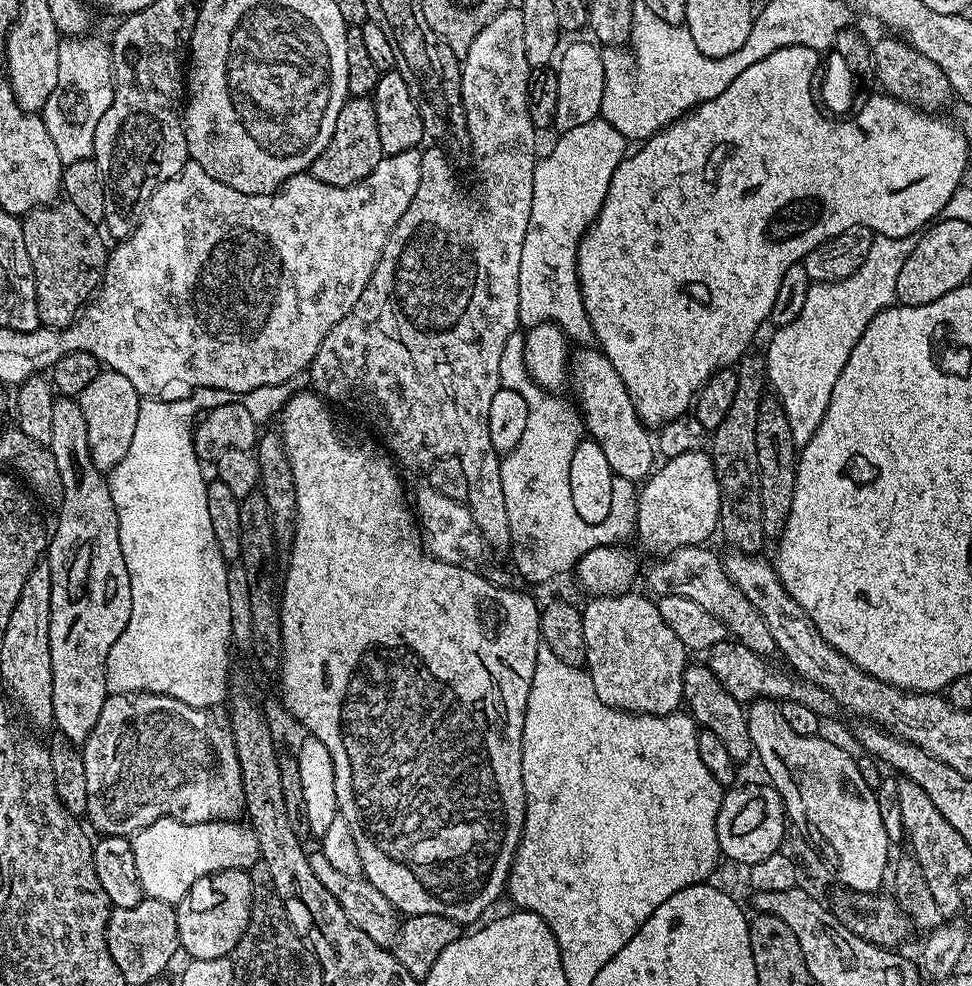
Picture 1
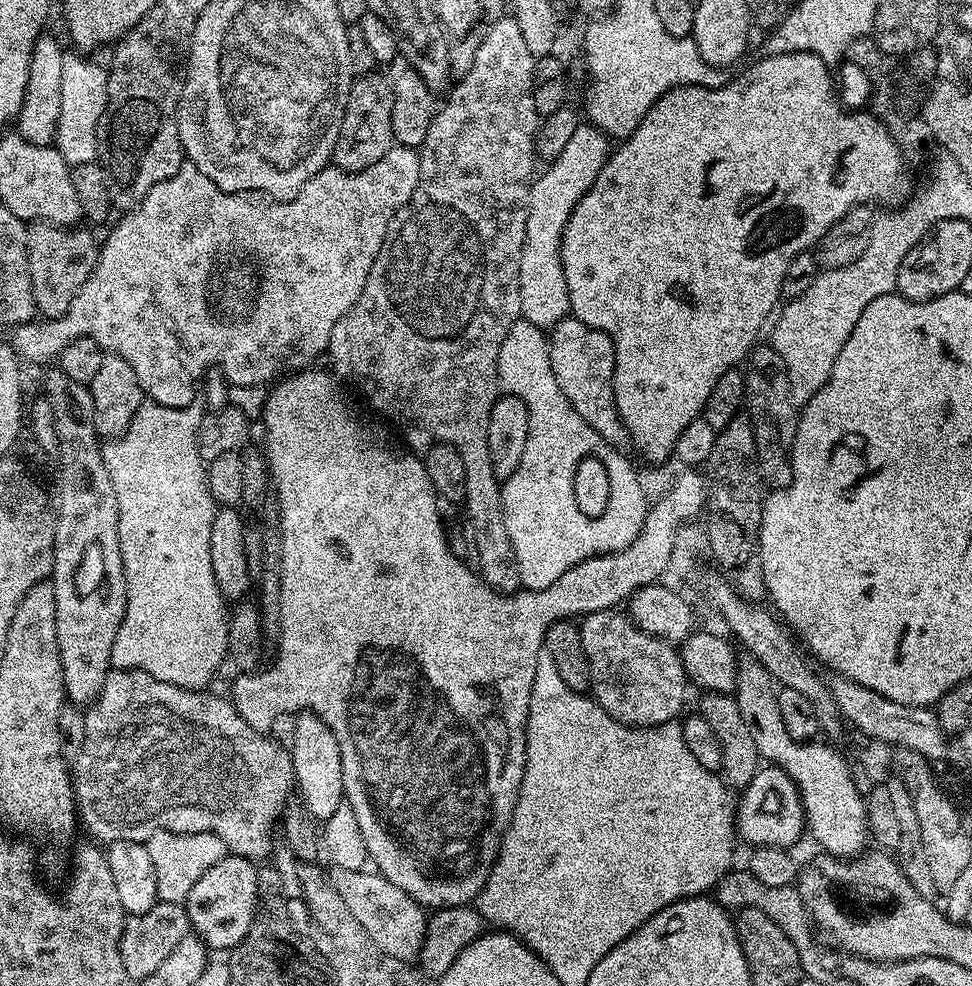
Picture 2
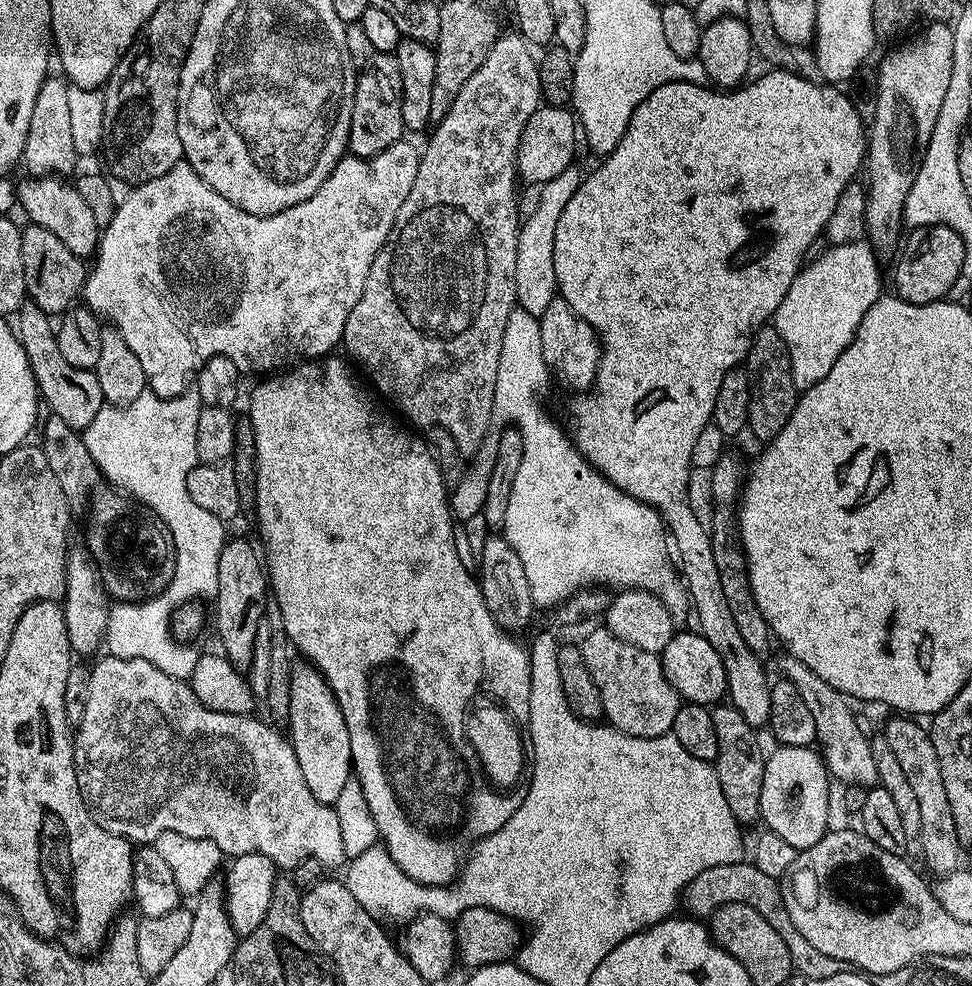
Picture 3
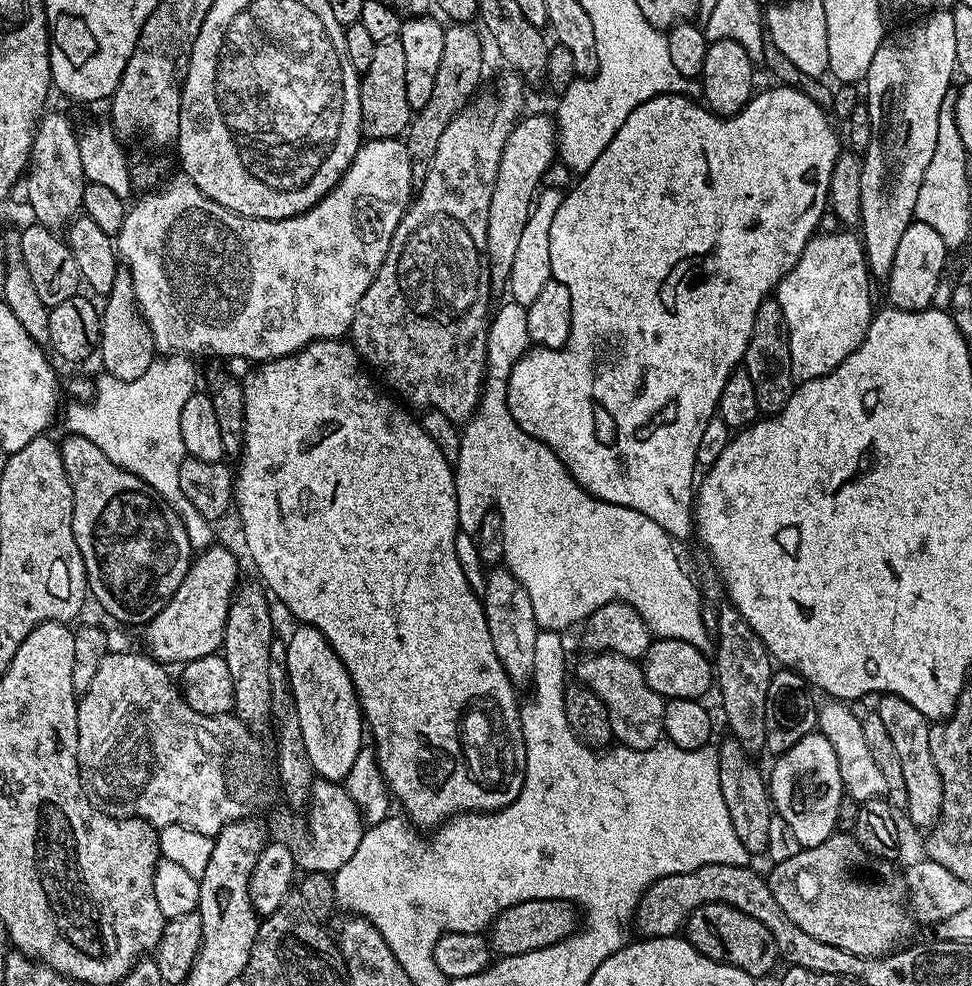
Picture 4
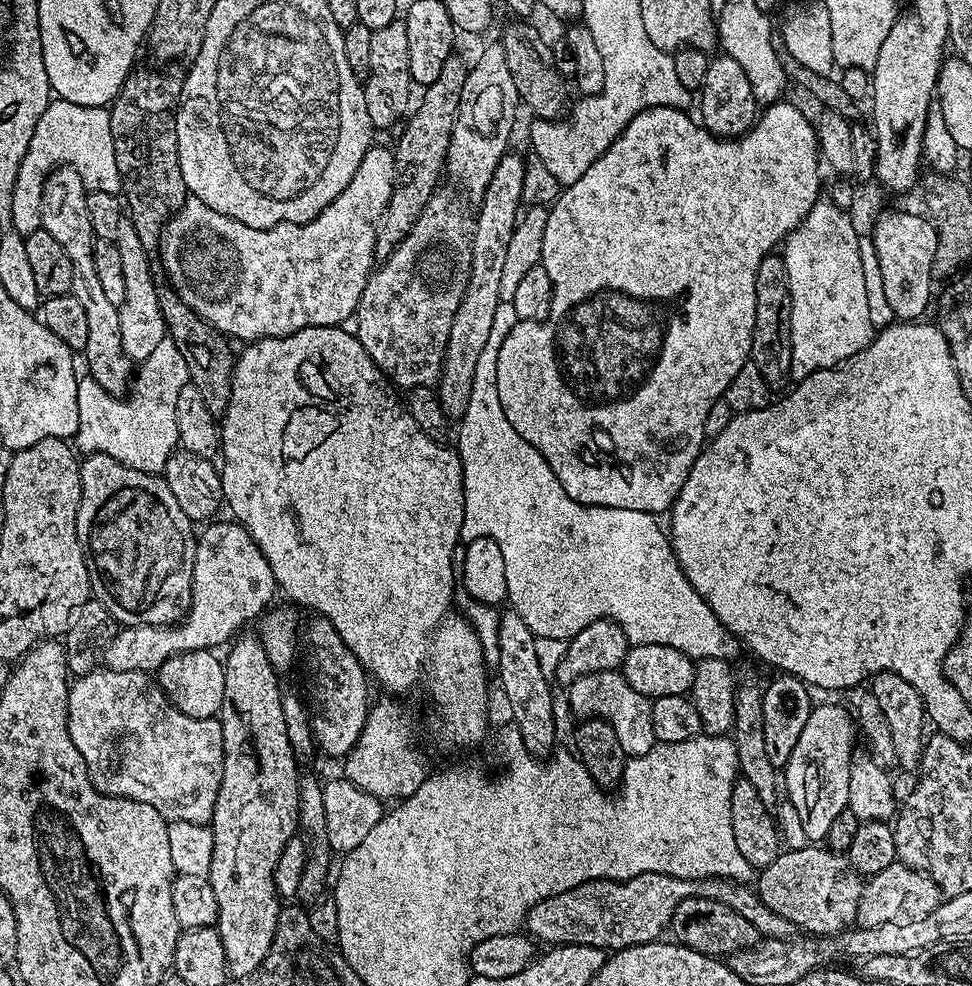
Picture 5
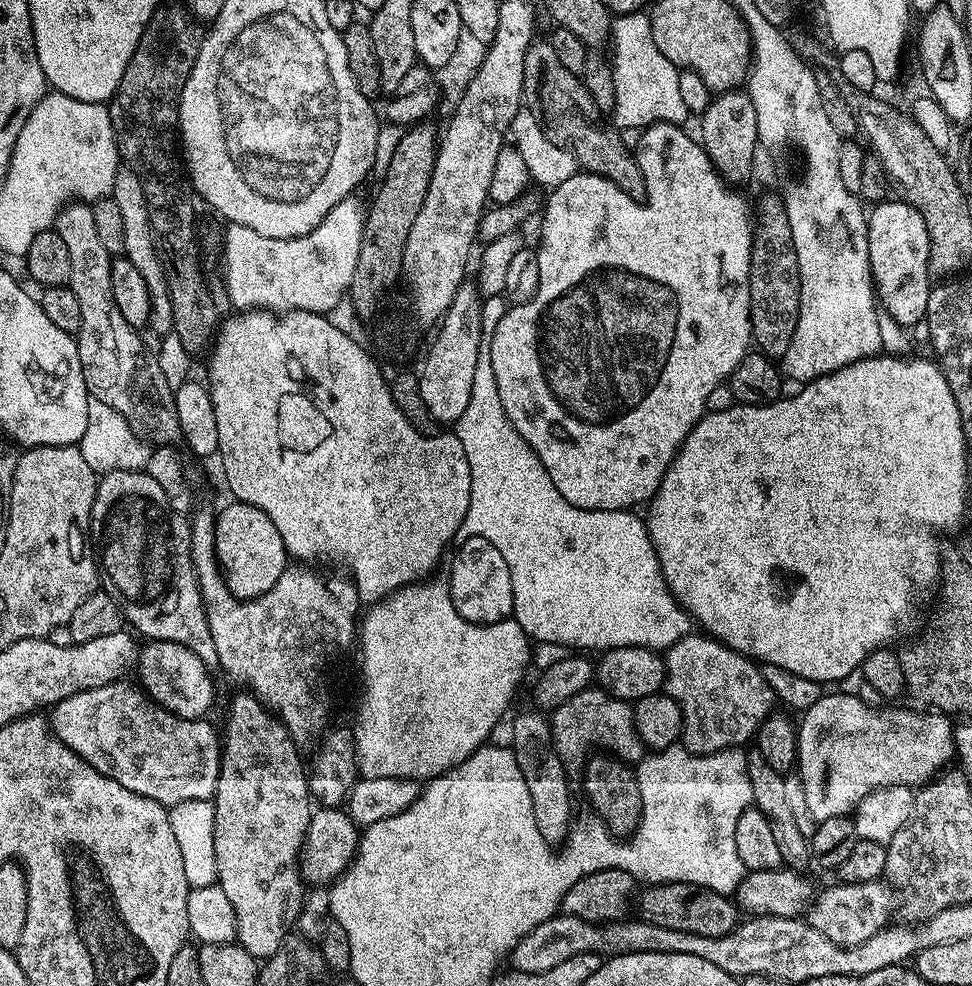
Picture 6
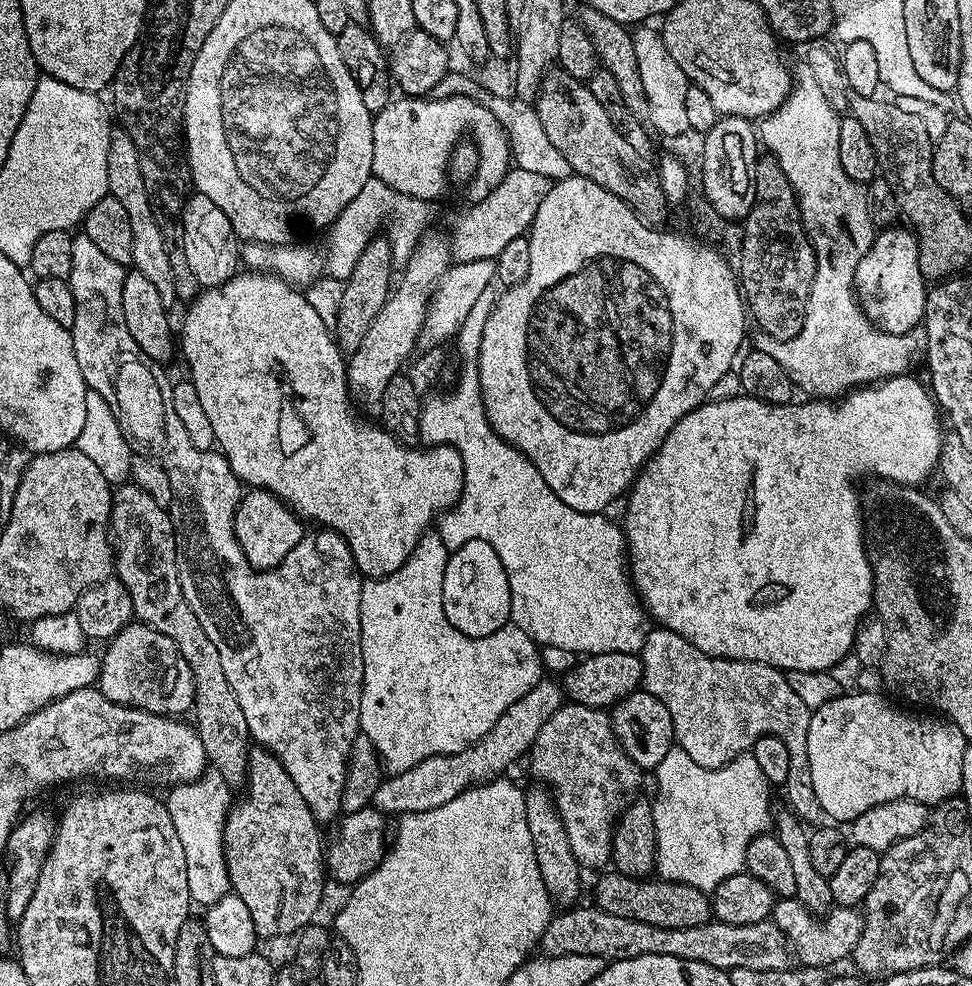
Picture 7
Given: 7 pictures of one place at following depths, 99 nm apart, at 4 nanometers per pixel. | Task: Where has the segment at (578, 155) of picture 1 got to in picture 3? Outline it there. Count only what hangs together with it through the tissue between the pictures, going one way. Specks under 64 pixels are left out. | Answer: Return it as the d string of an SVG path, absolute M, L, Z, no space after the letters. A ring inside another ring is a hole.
M573 166L562 170L562 174L558 174L558 178L543 184L539 189L540 197L537 198L532 213L526 216L520 225L518 262L516 263L516 302L519 307L524 308L530 314L534 314L537 318L542 314L542 310L546 310L546 306L550 306L550 302L557 299L558 296L556 275L554 274L554 230L558 230L558 218L562 218L562 210L566 210L566 202L570 202L574 190L578 190L580 185L582 172L579 172L578 168Z

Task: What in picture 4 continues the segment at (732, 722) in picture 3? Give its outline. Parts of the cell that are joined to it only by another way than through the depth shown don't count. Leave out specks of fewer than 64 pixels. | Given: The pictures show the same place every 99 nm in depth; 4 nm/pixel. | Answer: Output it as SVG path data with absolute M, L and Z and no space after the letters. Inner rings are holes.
M726 738L716 748L718 754L718 778L722 782L722 798L726 798L726 810L730 810L730 822L734 822L734 834L738 834L738 842L746 846L749 854L766 853L766 841L770 835L770 822L774 815L772 798L768 790L768 781L765 773L760 773L760 768L755 764L753 753L746 749L733 738Z

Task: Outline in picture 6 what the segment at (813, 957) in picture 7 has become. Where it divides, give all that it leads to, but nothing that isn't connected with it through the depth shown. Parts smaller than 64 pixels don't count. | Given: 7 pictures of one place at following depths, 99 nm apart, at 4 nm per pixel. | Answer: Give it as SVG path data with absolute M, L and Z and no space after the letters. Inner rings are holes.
M883 879L871 880L870 882L858 882L857 884L833 883L833 888L828 888L824 893L815 897L814 903L806 913L806 922L814 930L826 934L830 942L834 942L842 948L858 946L858 942L866 942L866 938L874 938L882 929L889 927L892 911L896 908L896 900L893 889Z

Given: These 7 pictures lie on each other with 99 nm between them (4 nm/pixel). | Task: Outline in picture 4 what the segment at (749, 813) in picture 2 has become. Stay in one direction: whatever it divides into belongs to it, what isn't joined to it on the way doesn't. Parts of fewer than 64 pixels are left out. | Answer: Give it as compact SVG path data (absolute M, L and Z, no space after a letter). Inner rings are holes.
M819 730L806 734L802 742L775 757L772 776L767 777L775 815L786 818L801 848L813 848L837 831L838 806L846 795L842 774L838 774L838 754Z

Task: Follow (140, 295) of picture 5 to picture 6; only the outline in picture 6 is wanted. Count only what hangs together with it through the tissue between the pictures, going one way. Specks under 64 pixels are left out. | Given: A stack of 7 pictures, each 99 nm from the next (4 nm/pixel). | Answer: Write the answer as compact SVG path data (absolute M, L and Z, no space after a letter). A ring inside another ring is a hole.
M126 166L120 167L114 178L114 186L110 199L118 202L118 210L122 214L122 238L126 238L124 255L130 262L134 262L143 281L150 289L150 318L148 324L157 332L157 337L163 338L172 332L172 314L170 307L170 290L166 286L166 274L162 262L156 253L156 237L152 234L152 227L148 221L148 207L146 206L146 194L142 194L142 184L138 178Z

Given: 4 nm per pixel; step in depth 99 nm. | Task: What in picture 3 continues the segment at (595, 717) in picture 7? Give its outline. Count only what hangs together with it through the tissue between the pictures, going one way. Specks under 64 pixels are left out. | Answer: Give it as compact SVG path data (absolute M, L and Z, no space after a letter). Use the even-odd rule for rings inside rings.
M597 626L593 632L586 633L584 640L579 641L579 645L582 662L586 664L586 670L590 670L590 678L594 678L594 686L598 686L598 694L602 694L603 719L611 727L638 738L654 738L671 733L674 714L678 714L682 701L674 686L670 686L657 653L638 650L638 646L630 646L630 642L622 642L603 626Z

